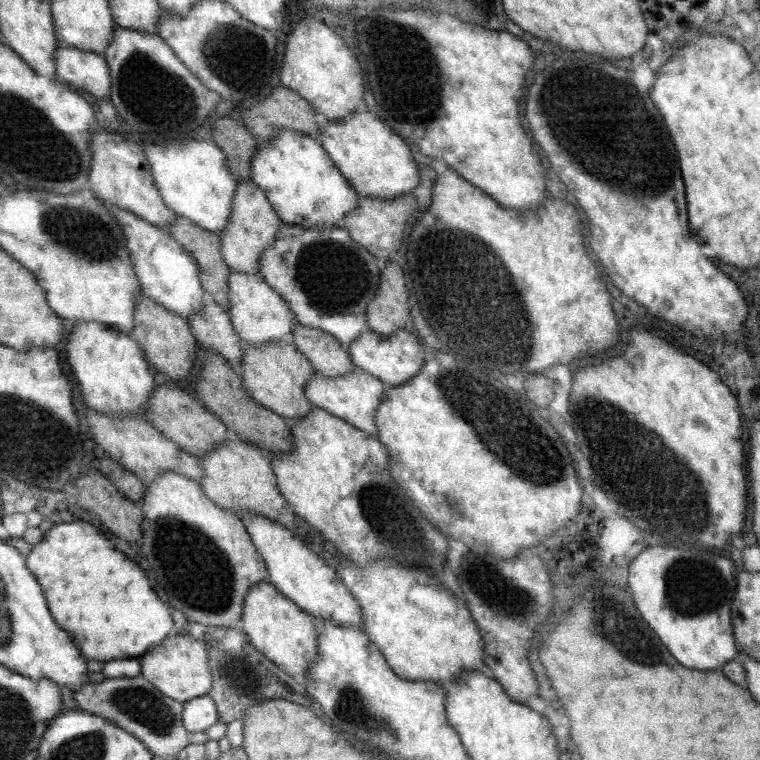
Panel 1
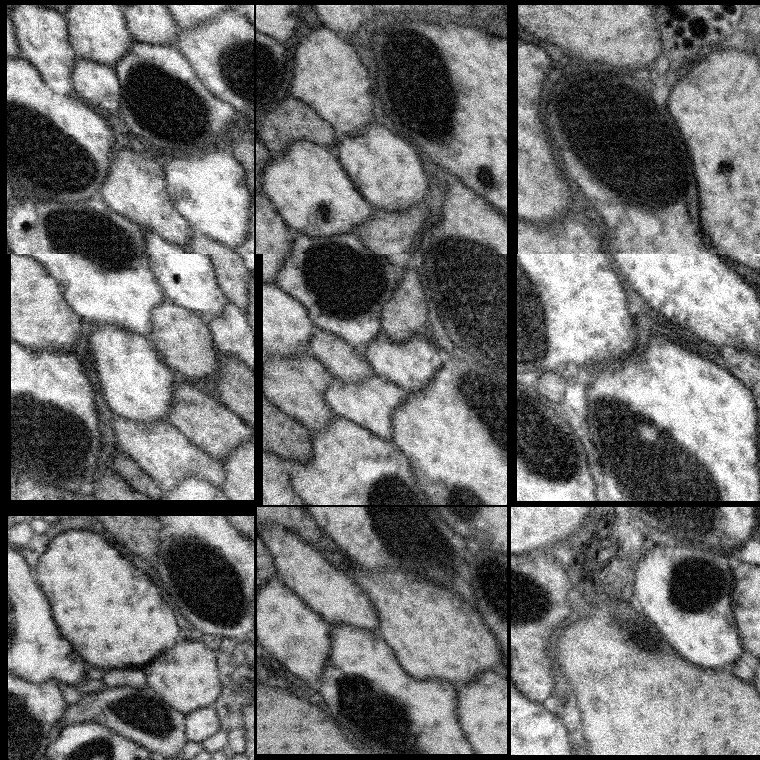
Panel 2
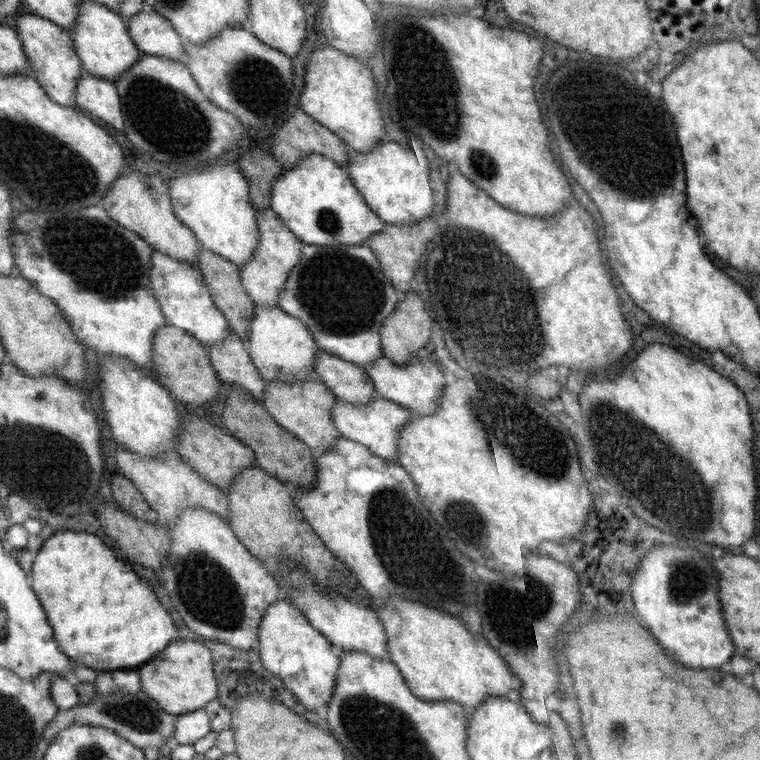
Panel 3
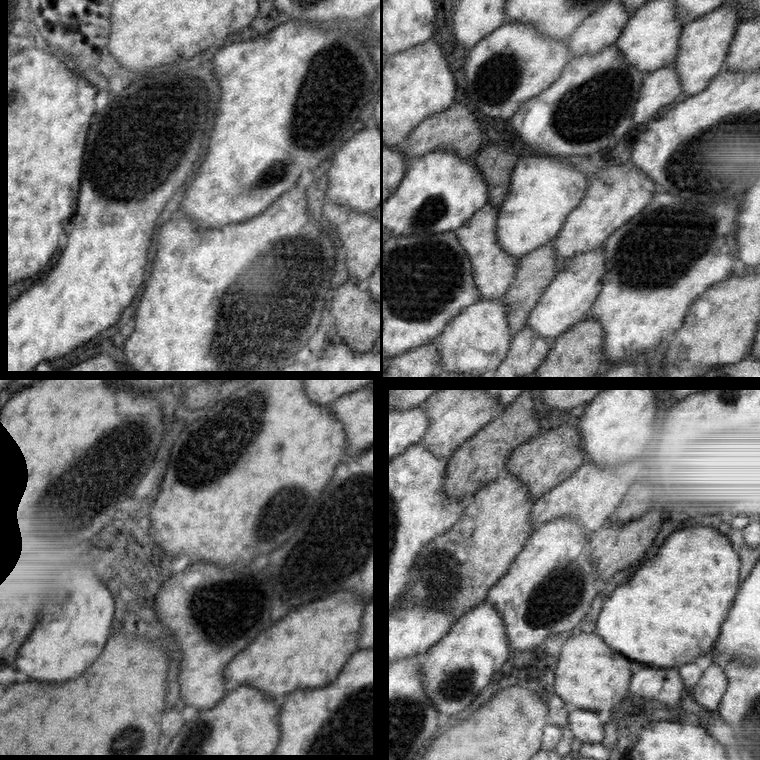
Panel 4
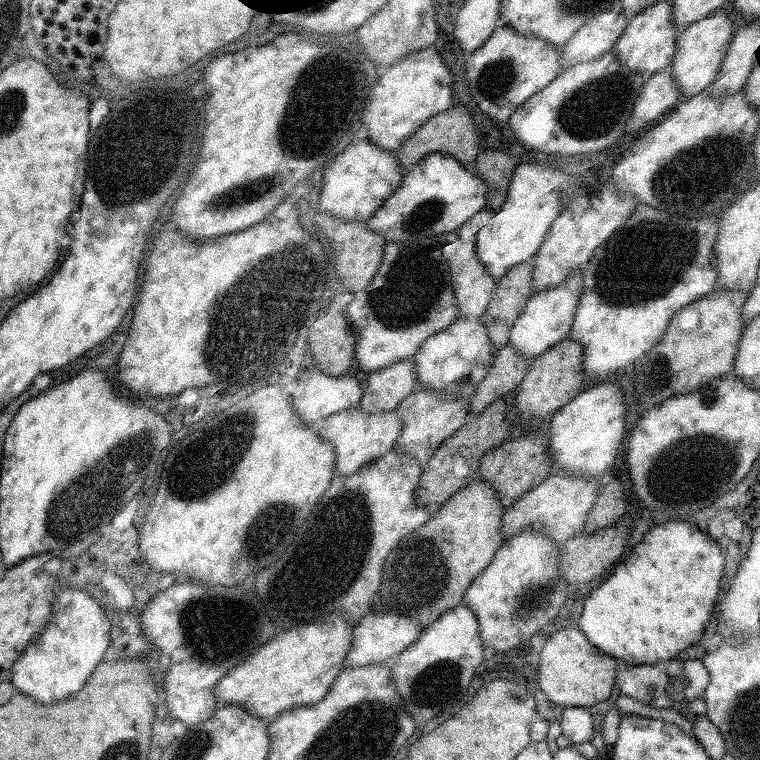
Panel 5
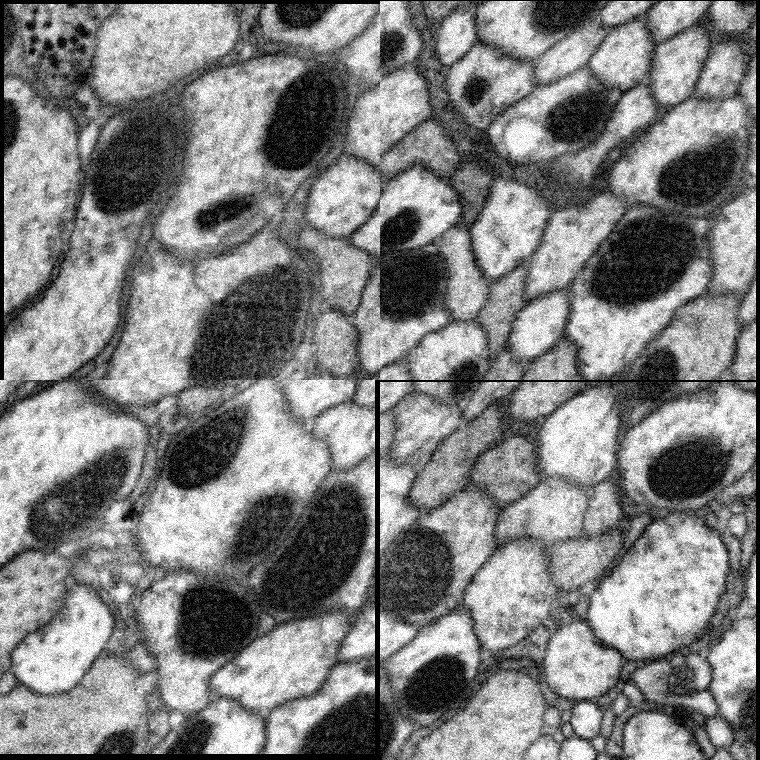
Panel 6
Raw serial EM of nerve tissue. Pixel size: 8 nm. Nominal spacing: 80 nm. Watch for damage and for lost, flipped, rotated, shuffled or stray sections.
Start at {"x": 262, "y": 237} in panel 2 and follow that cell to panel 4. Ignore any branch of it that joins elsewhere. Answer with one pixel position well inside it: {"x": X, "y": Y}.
{"x": 492, "y": 270}

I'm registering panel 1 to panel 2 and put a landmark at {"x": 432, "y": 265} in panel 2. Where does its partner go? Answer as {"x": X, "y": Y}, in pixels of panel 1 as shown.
{"x": 423, "y": 267}

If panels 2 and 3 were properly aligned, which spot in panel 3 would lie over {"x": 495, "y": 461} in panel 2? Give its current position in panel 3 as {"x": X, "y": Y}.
{"x": 489, "y": 475}

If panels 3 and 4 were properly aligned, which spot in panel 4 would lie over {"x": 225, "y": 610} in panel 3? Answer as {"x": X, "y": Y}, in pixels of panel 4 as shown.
{"x": 545, "y": 607}

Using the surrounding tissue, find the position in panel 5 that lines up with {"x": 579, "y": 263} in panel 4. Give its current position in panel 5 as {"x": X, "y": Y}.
{"x": 568, "y": 272}

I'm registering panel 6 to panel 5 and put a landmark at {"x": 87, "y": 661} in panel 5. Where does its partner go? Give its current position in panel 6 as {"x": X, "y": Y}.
{"x": 91, "y": 648}

